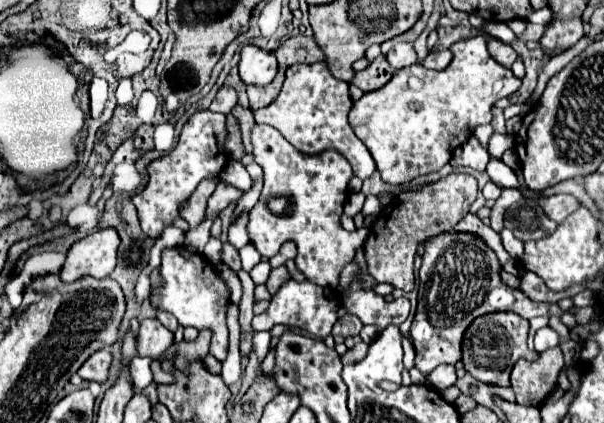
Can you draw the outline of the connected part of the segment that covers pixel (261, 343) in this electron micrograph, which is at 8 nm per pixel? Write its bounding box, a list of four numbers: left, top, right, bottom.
[251,332,271,362]

